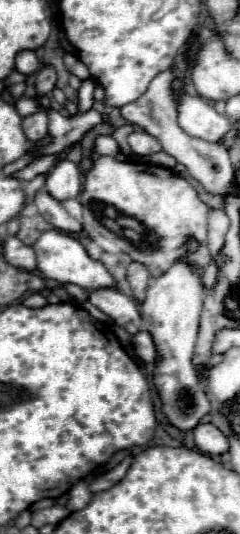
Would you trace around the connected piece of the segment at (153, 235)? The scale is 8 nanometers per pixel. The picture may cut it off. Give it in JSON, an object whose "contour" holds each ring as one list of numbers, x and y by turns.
{"contour":[[98,136,96,150,102,158,96,160,94,168,86,174,80,194,84,212,82,224,90,232,96,230,114,240,132,260,146,264,152,276,162,276,180,256,184,256,184,240,194,236,200,242,200,250,190,254,190,262,202,270,210,260,206,248,208,206,200,202,190,182,162,166,116,162,120,147,112,136]]}

